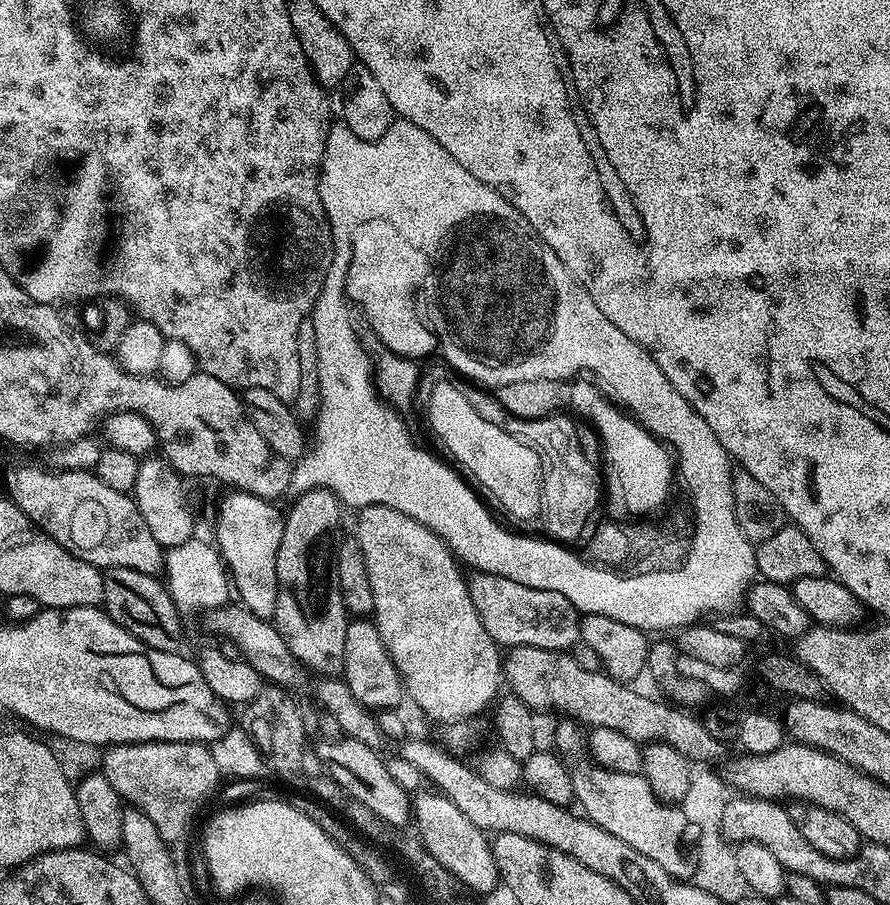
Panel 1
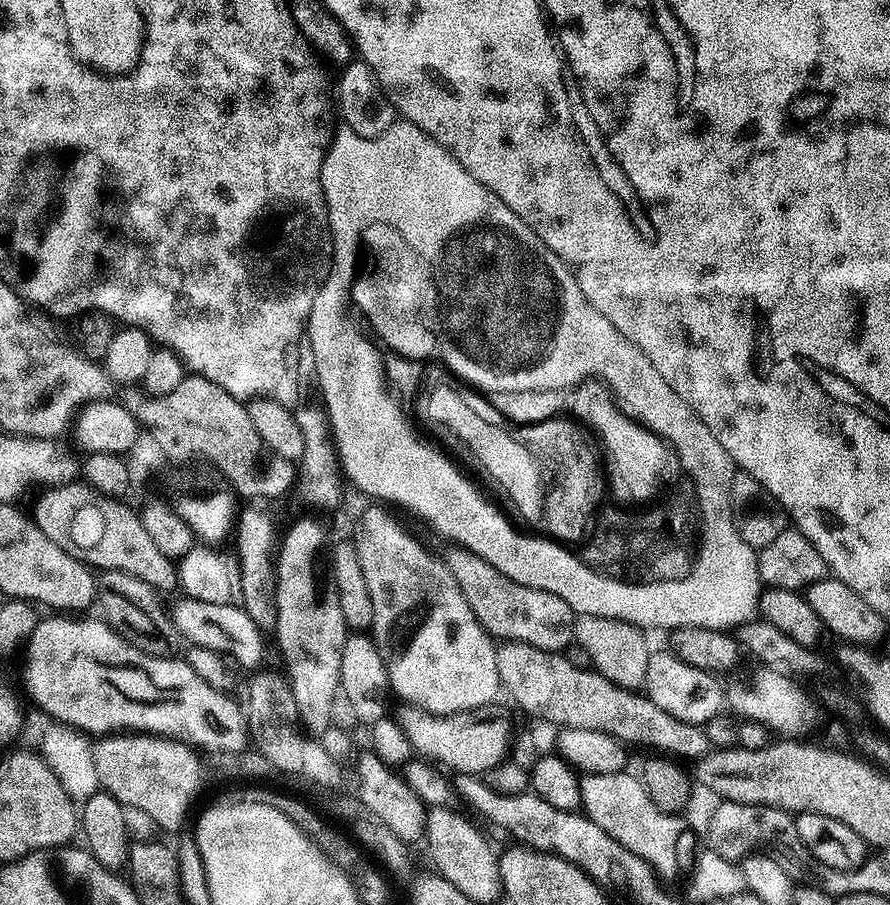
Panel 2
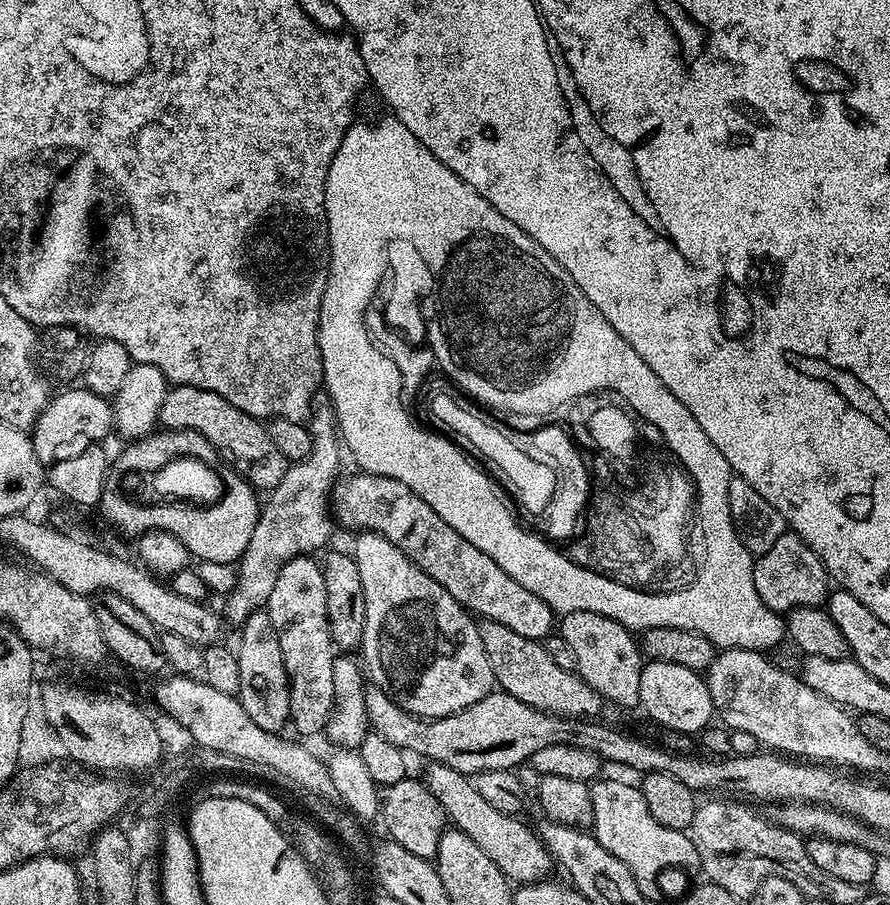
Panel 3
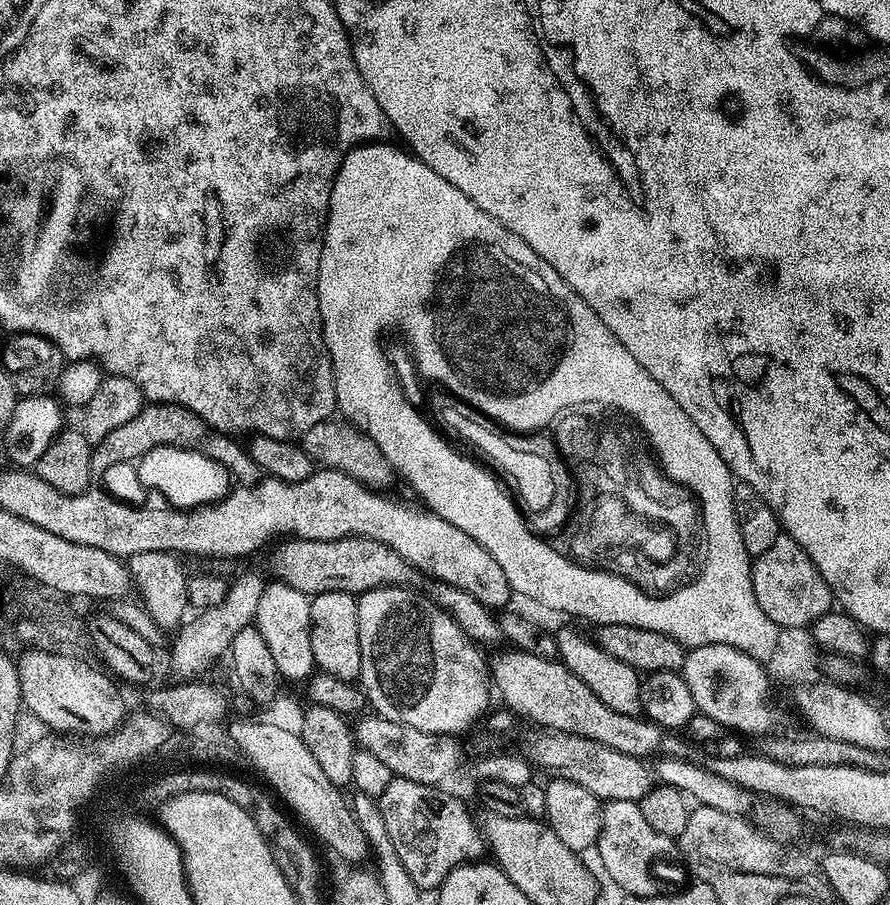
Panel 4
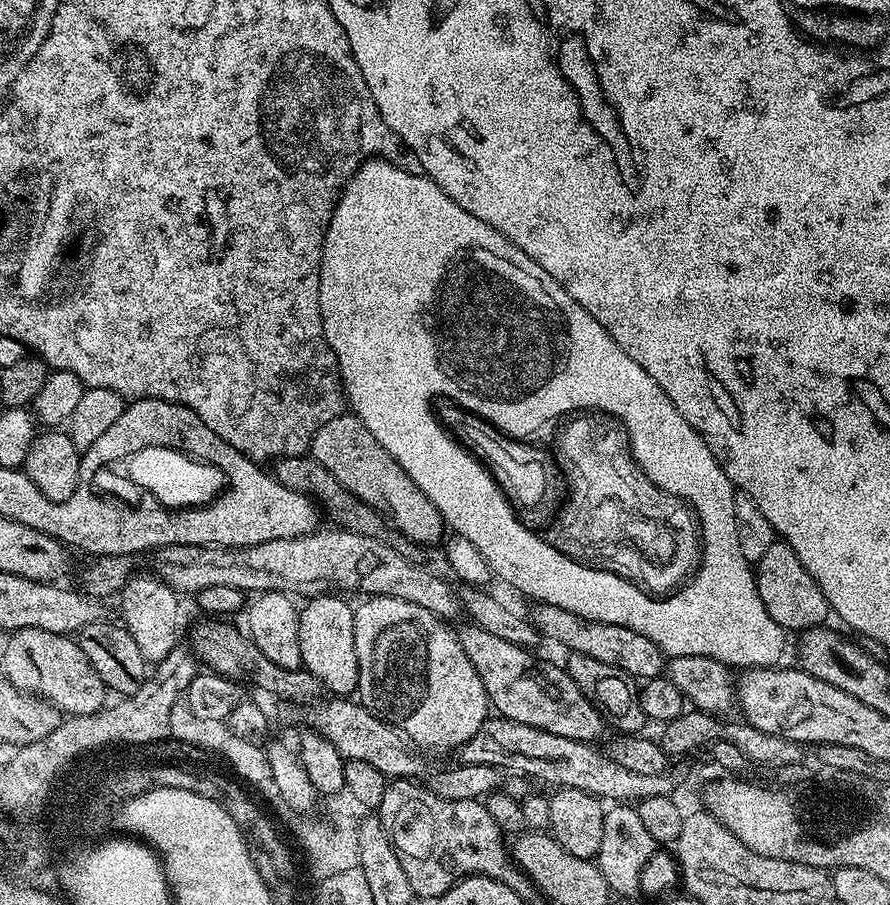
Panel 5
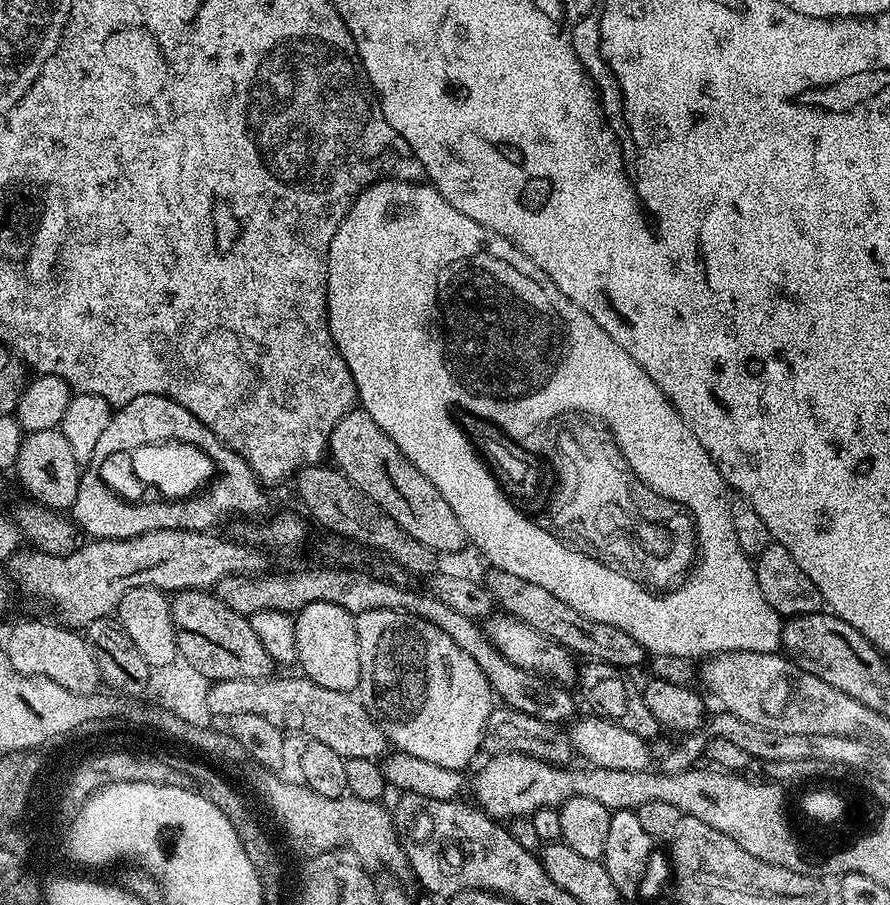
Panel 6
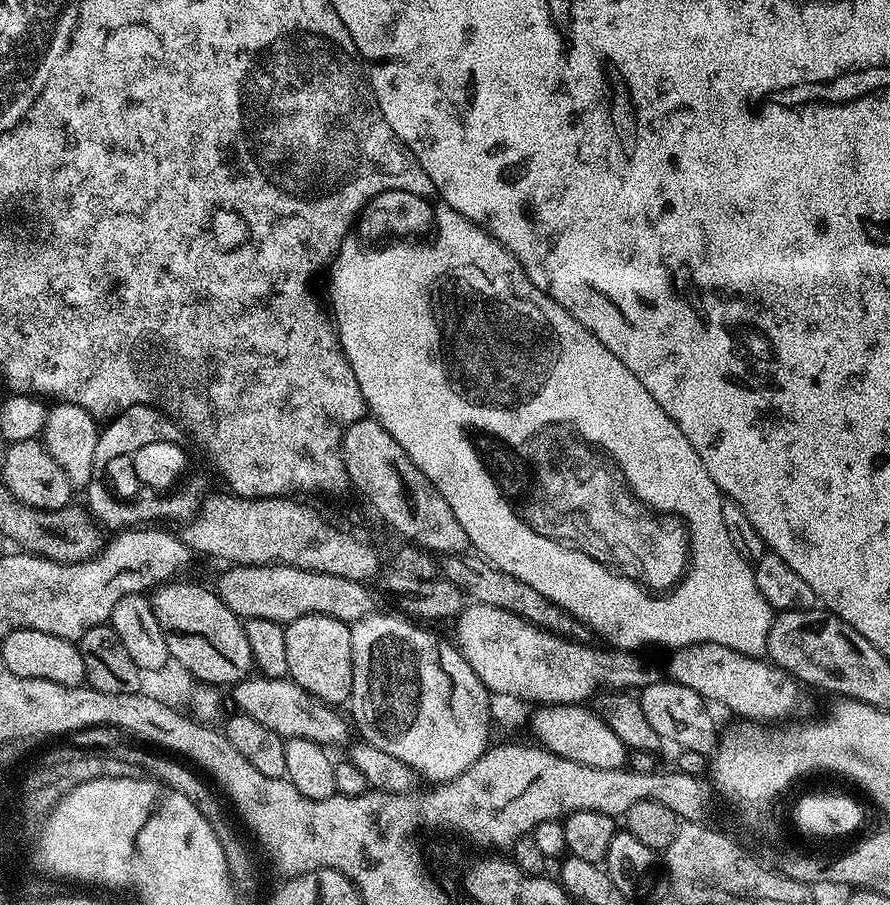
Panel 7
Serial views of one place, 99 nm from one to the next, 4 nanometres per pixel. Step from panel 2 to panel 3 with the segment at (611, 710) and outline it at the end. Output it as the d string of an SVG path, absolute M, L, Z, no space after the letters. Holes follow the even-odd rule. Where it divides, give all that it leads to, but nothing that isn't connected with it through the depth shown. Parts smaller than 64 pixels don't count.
M481 619L478 625L486 658L490 658L492 679L499 691L509 692L539 712L548 712L552 716L563 716L570 720L596 718L606 708L604 699L581 676L562 670L562 666L554 663L554 658L550 658L547 647L541 641L522 638L522 634L514 634L514 630L502 626L502 622Z

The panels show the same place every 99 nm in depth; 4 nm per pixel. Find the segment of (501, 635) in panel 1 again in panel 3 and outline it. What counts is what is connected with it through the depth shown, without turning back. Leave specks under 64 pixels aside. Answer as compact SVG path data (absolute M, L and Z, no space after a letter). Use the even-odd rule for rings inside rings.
M355 474L337 479L330 493L334 505L334 520L344 528L356 528L360 532L377 532L392 542L406 554L438 586L446 586L450 598L454 598L462 607L467 608L473 617L502 622L514 634L541 642L547 641L554 632L554 613L552 607L538 594L526 590L522 582L514 582L490 554L478 550L474 542L466 542L450 522L442 522L438 514L410 486L402 481L385 476Z

